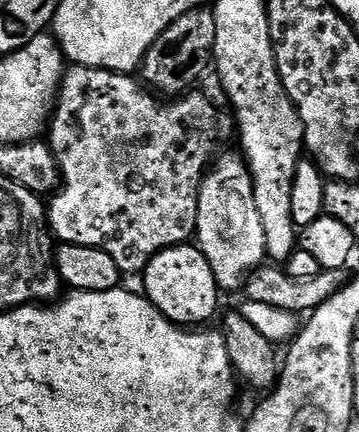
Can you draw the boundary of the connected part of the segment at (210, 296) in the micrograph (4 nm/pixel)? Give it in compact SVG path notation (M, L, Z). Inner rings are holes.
M198 244L174 245L155 254L143 270L141 280L147 300L180 327L202 326L199 324L209 320L219 309L221 290L209 267L209 259L205 259Z

